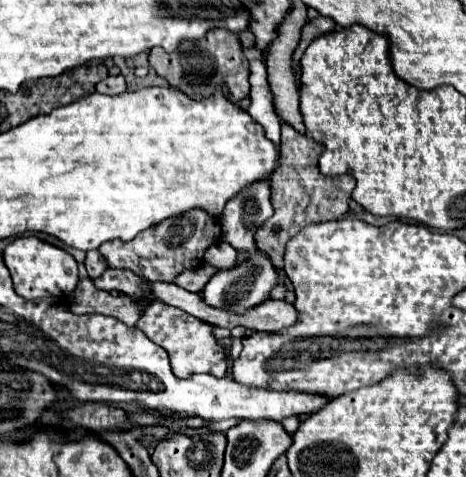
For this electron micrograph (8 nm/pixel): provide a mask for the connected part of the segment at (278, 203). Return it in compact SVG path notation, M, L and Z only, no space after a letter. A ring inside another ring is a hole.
M282 126L280 150L282 150L282 160L278 172L274 172L274 176L270 178L274 216L258 230L258 246L274 260L274 266L278 270L282 270L284 266L284 250L288 240L310 224L322 224L342 218L348 212L348 202L356 186L356 180L350 174L342 174L342 176L320 174L318 158L322 146L316 144L306 134L294 132L294 128L290 126Z

